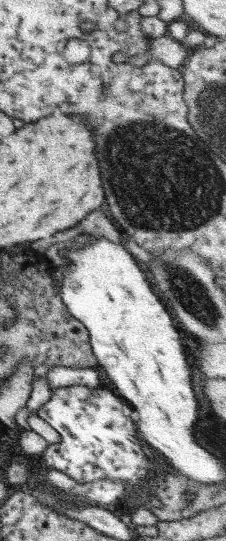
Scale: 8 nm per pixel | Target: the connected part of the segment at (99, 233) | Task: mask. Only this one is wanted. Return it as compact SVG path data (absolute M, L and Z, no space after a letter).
M97 209L92 213L89 213L80 223L77 223L70 229L64 229L64 231L58 231L54 233L52 237L35 241L31 244L30 250L44 254L50 246L61 242L72 242L77 235L87 234L93 235L93 237L105 237L110 242L116 244L122 244L123 232L119 227L114 226L114 223L102 212Z

